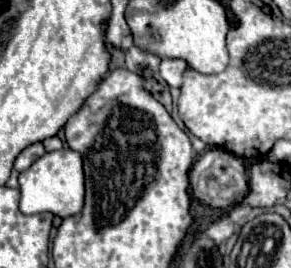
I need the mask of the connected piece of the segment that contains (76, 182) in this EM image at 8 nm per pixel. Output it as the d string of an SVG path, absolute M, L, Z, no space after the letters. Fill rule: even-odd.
M61 148L55 152L43 154L25 172L19 174L19 186L21 186L21 212L23 214L51 212L61 218L79 214L83 208L83 192L85 192L81 154L71 148Z

